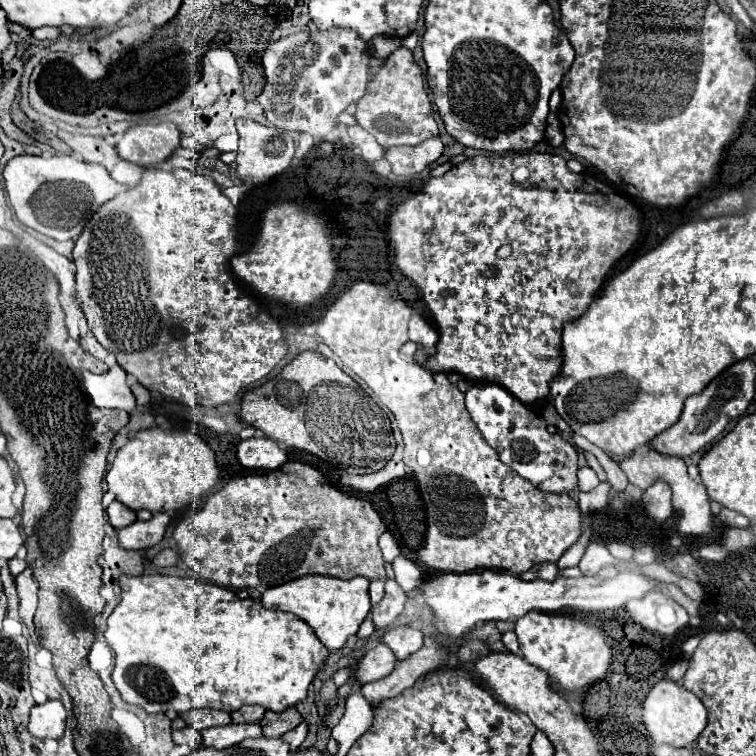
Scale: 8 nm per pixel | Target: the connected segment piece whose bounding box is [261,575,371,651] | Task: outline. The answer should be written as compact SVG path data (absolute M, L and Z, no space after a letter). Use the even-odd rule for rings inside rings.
M305 575L283 585L271 587L263 593L261 603L267 609L279 609L295 613L303 619L317 635L317 639L329 649L341 649L345 641L357 633L359 625L371 611L369 601L369 579L353 577L349 581L335 579L335 577L319 577L319 575Z

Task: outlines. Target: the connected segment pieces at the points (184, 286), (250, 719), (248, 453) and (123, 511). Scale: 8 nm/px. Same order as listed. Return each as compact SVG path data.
M145 169L139 185L129 189L127 193L121 193L119 197L107 201L99 211L89 219L85 225L81 237L75 241L73 249L73 263L77 265L77 297L81 301L81 309L87 317L89 329L97 337L97 341L111 349L117 357L117 363L131 375L137 377L137 381L149 389L157 391L161 396L189 408L196 405L205 407L217 407L223 403L229 403L237 397L237 393L251 383L265 377L285 355L287 355L287 343L283 339L281 323L269 313L265 305L261 305L255 297L251 297L247 291L243 291L231 273L231 257L239 253L239 239L237 239L237 209L233 203L223 195L221 187L195 171L189 169Z
M247 705L247 707L241 707L239 711L233 711L231 713L231 719L235 723L259 723L259 719L263 717L265 709L263 707L255 707L255 705Z
M251 437L239 443L237 459L247 469L279 469L287 453L269 437Z
M113 501L109 507L107 507L107 515L109 515L109 523L115 527L115 529L121 529L121 527L127 527L131 525L137 517L135 517L135 511L131 511L129 507L125 507L123 503L119 501Z

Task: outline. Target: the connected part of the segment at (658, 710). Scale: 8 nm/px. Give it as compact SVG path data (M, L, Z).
M661 679L655 683L645 701L643 701L643 723L653 739L653 743L669 743L673 747L687 747L697 741L699 733L707 725L707 711L705 705L695 697L691 691L687 691L683 685L671 681L671 679Z

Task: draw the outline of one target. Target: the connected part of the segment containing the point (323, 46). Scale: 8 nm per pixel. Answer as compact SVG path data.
M331 29L331 31L299 31L293 35L287 35L279 41L273 41L265 53L263 53L263 69L265 69L265 89L263 93L257 97L257 101L261 103L265 117L269 119L269 123L277 129L283 131L299 131L299 133L307 133L315 139L325 141L327 135L335 129L335 125L339 123L337 117L353 103L357 103L365 91L367 91L367 83L369 83L369 45L351 29Z

